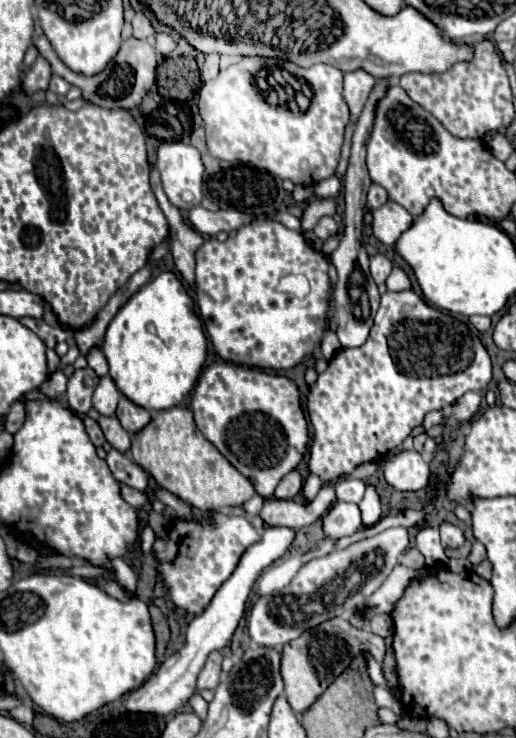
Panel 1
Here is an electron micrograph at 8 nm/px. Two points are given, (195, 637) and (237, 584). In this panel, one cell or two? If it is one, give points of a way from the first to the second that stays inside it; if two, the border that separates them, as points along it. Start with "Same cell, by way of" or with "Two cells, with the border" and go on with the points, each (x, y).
Same cell, by way of (216, 611)

